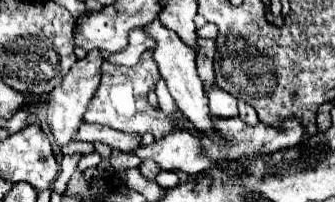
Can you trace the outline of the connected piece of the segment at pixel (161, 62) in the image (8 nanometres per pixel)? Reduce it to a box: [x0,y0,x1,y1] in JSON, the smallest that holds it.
[144,21,222,143]

